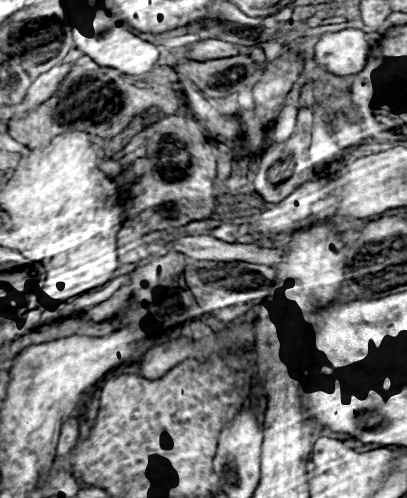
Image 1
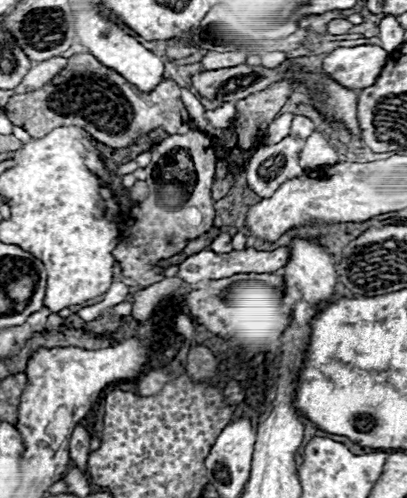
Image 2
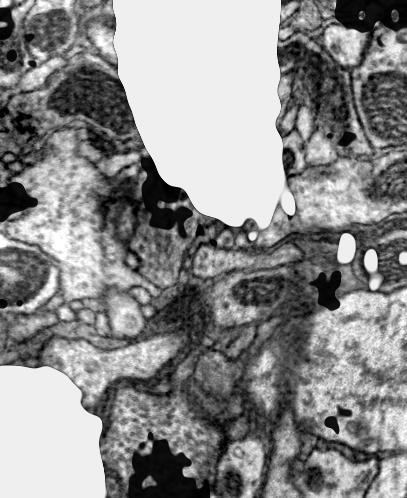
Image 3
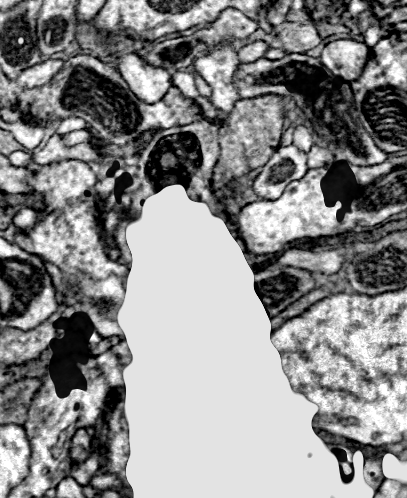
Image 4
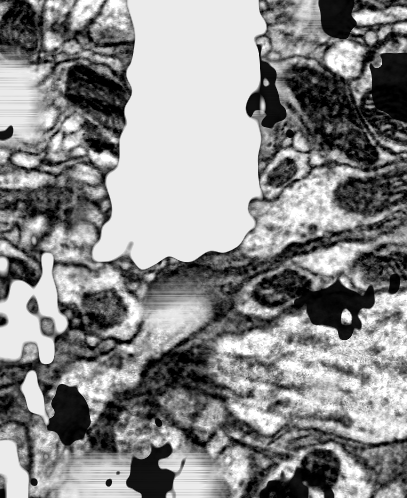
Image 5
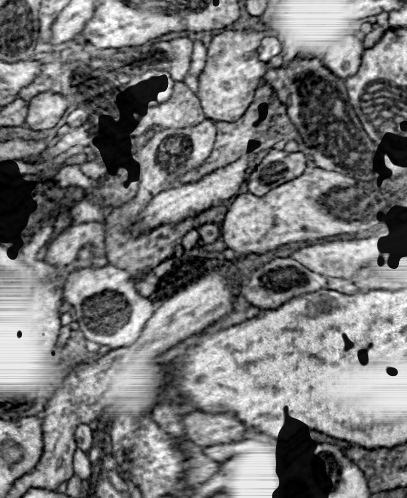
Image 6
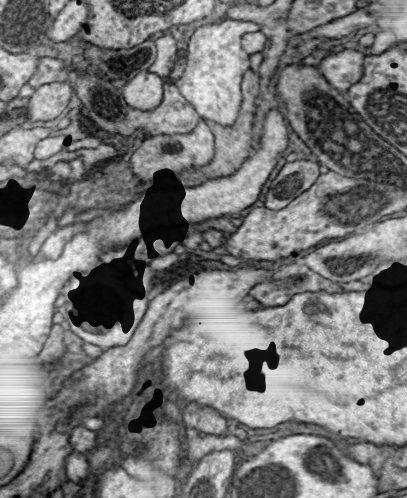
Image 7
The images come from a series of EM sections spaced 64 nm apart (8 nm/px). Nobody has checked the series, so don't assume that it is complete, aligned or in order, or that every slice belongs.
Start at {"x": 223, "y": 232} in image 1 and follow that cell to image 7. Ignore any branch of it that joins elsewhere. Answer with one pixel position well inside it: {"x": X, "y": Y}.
{"x": 215, "y": 238}

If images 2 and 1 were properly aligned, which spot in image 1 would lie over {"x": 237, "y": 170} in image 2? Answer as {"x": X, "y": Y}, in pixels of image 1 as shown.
{"x": 244, "y": 173}

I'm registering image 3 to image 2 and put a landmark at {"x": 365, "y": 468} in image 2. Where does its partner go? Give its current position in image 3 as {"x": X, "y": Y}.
{"x": 361, "y": 474}

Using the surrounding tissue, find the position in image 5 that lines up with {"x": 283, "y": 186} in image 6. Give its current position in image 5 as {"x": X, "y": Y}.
{"x": 294, "y": 186}

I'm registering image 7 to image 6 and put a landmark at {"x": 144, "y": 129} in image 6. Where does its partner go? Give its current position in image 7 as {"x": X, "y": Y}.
{"x": 137, "y": 129}

